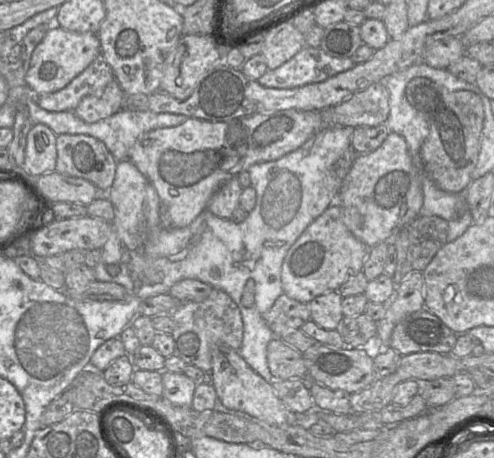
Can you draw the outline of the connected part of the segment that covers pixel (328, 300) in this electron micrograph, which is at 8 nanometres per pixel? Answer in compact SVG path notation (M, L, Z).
M338 291L324 293L308 303L311 320L325 330L338 330L343 319L342 299Z

